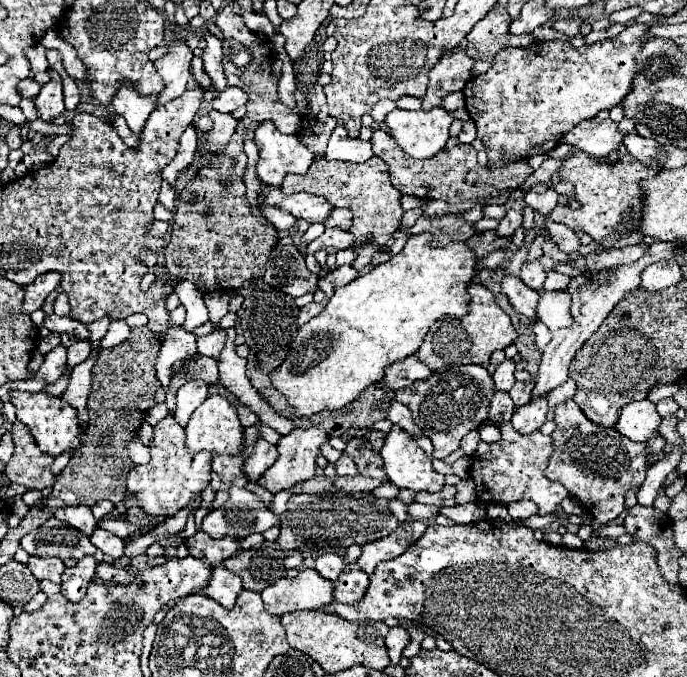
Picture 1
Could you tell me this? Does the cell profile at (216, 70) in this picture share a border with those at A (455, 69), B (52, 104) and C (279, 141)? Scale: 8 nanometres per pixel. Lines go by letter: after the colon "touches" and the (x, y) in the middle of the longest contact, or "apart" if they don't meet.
A: apart
B: apart
C: apart

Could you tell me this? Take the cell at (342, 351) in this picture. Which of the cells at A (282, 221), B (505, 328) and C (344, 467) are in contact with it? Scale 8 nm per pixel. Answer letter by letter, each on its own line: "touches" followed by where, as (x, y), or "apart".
A: apart
B: touches (447, 315)
C: apart

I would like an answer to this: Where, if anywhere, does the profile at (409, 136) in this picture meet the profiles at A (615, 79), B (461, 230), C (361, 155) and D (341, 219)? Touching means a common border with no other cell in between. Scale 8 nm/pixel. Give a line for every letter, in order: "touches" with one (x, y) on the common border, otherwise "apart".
A: touches (467, 112)
B: apart
C: apart
D: apart

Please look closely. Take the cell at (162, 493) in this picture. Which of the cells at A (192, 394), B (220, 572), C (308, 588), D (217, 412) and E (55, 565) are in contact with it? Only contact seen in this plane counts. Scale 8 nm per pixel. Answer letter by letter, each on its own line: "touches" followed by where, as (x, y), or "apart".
A: touches (178, 423)
B: apart
C: apart
D: touches (188, 450)
E: apart

